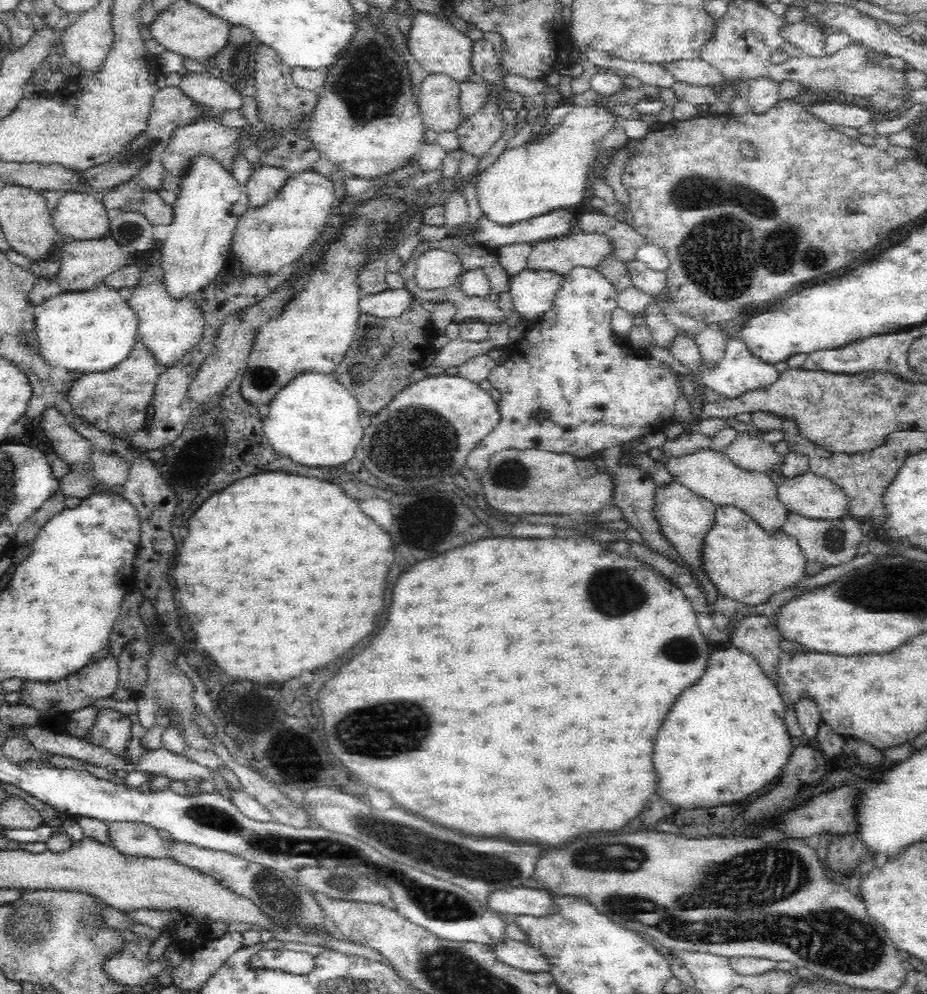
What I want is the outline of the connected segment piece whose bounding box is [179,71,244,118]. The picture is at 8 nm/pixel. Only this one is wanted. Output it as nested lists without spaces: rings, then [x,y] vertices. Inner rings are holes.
[[[205,71],[185,72],[179,87],[196,102],[201,102],[210,108],[205,116],[213,118],[223,112],[242,108],[243,93],[238,92],[234,84],[228,84],[221,76],[214,76]]]

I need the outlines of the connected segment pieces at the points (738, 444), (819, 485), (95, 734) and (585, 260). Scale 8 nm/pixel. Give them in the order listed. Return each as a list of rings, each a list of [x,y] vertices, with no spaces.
[[[739,433],[735,440],[726,446],[722,452],[728,456],[732,464],[744,470],[764,471],[766,468],[771,469],[781,457],[774,453],[771,444],[745,433]]]
[[[810,472],[786,477],[777,484],[776,496],[790,515],[812,520],[834,520],[845,515],[842,491]]]
[[[101,709],[86,740],[118,756],[130,742],[131,725],[127,716],[114,709]]]
[[[570,233],[564,238],[536,243],[527,268],[553,270],[566,276],[577,267],[597,269],[614,252],[612,239],[604,233]]]

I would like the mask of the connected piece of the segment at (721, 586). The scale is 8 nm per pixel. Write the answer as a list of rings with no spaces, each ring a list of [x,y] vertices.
[[[733,506],[716,507],[712,522],[698,548],[698,569],[723,597],[758,604],[804,577],[807,560],[796,540],[783,531],[767,535],[756,521]]]

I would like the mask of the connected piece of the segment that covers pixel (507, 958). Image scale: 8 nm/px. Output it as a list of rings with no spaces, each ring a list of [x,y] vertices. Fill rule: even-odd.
[[[508,939],[497,946],[494,950],[498,960],[512,965],[514,968],[524,972],[551,972],[551,960],[536,947]]]

